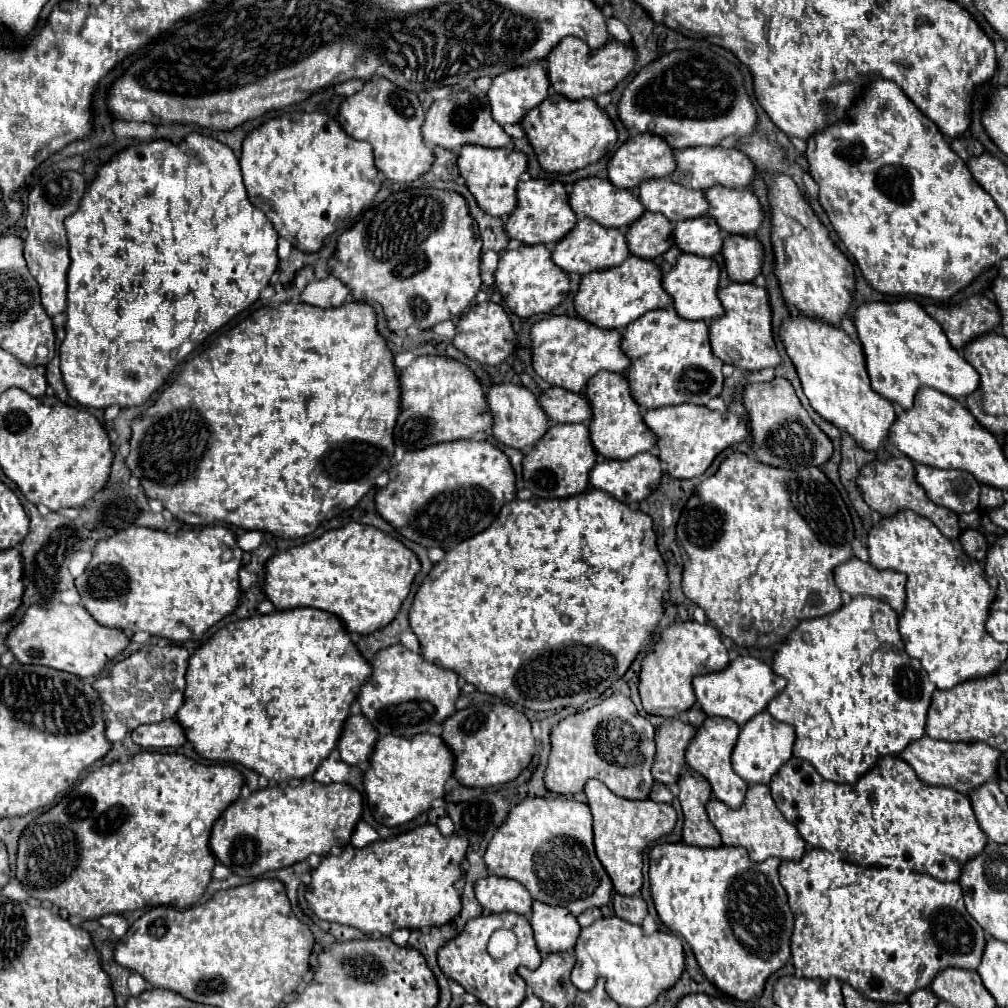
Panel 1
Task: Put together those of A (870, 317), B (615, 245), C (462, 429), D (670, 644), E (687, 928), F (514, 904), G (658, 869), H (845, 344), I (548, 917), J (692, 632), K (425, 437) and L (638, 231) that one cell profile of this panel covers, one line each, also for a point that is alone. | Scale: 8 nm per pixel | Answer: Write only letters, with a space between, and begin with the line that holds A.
A
B
C K
D J
E G
F
H
I
L

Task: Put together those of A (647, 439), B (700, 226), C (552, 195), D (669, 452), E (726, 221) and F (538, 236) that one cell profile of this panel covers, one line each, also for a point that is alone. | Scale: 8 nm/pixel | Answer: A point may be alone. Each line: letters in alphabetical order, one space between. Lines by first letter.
A
B
C F
D
E

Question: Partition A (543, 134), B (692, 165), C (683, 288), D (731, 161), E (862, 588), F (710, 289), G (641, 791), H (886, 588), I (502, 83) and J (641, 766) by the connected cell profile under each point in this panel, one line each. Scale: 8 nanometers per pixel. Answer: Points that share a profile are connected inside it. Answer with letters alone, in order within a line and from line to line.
A
B D
C F
E H
G J
I

